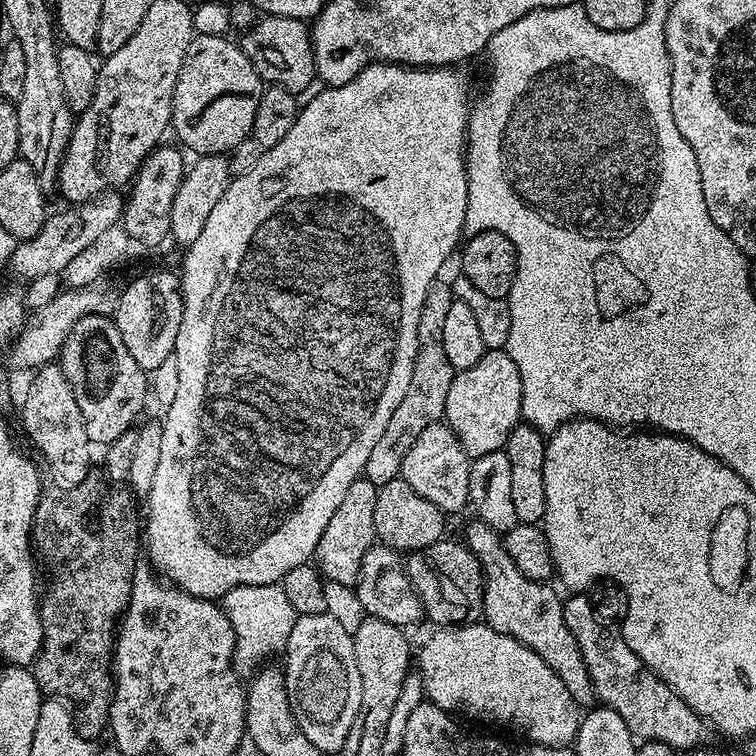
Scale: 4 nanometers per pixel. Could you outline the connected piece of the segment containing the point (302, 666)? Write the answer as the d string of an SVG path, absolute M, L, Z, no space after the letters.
M328 613L299 615L282 659L295 721L314 746L325 754L338 754L362 702L362 678L351 633Z

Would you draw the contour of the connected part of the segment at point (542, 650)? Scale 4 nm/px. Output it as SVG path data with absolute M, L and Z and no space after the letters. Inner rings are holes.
M473 519L471 523L466 545L484 568L483 619L494 630L534 650L534 654L538 654L538 658L542 658L542 662L546 662L546 666L550 666L550 670L562 678L563 685L570 690L570 698L574 698L576 704L591 705L596 700L596 691L590 670L586 670L582 650L578 650L578 642L574 642L574 634L570 626L566 626L562 596L551 588L551 583L526 578L526 574L514 566L514 558L506 554L501 533L495 532L481 520Z

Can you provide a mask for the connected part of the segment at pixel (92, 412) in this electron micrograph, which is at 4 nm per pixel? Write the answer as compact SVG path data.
M84 316L76 321L60 347L58 363L66 374L66 382L70 382L70 390L74 390L78 410L82 410L82 422L86 422L86 434L93 445L112 444L118 434L141 419L144 399L147 401L150 396L150 380L145 369L134 362L130 350L126 350L115 319Z

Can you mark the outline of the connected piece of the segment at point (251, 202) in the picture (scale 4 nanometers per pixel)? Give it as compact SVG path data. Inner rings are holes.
M377 62L377 63L374 63L374 64L367 64L367 65L366 65L366 66L365 66L365 68L364 68L364 69L363 69L363 70L361 70L361 71L360 71L360 72L359 72L359 73L358 73L358 75L356 75L356 76L355 76L355 78L354 78L354 79L352 79L352 80L351 80L351 81L350 81L350 82L346 82L346 83L345 83L345 84L343 84L343 85L342 85L342 86L334 86L334 87L333 87L333 88L329 88L329 87L327 87L327 86L324 86L324 87L321 87L321 89L322 89L322 90L321 90L321 92L320 92L320 93L318 93L318 94L317 94L317 96L312 96L312 95L309 95L309 96L308 96L308 97L307 97L307 99L308 99L308 98L309 98L309 100L308 100L308 105L307 105L307 104L306 104L306 103L305 103L305 104L304 104L304 105L303 105L303 107L301 107L301 110L300 110L300 112L299 112L299 113L298 113L298 114L297 114L297 115L296 115L296 121L295 121L295 122L294 122L294 126L290 126L290 130L286 130L286 138L282 138L282 142L278 142L278 146L274 146L274 147L273 147L273 148L269 148L269 149L267 149L267 150L266 150L266 151L265 151L265 152L263 152L263 153L262 153L262 154L261 154L261 156L260 156L260 157L259 157L259 158L258 158L258 162L254 162L254 166L250 166L250 170L246 170L246 171L245 171L245 172L241 172L241 173L239 173L239 175L237 175L237 176L236 176L236 177L235 177L235 179L233 179L233 181L232 181L232 183L231 183L231 184L229 184L229 186L228 186L228 189L227 189L227 190L226 190L226 194L222 194L222 198L221 198L221 199L220 199L220 201L219 201L219 202L218 202L218 206L214 206L214 211L213 211L213 212L211 212L211 213L210 213L210 218L206 218L206 226L202 226L202 234L198 234L198 238L194 238L194 242L193 242L193 243L192 243L192 244L189 244L189 245L187 245L187 248L186 248L186 251L185 251L185 252L188 252L188 253L186 253L186 254L185 254L185 256L184 256L184 269L182 269L182 270L181 270L181 269L179 269L179 272L178 272L178 275L179 275L179 277L180 277L180 291L181 291L181 292L183 292L183 294L184 294L184 309L183 309L183 310L182 310L182 326L178 326L178 338L177 338L177 339L176 339L176 351L175 351L175 353L174 353L174 355L175 355L175 357L176 357L176 361L177 361L177 362L178 362L178 394L174 394L174 402L170 402L170 406L169 406L169 407L168 407L168 408L167 408L167 410L166 410L166 411L165 411L165 412L164 412L164 413L163 413L163 415L164 415L164 416L162 416L162 423L163 423L163 425L164 425L164 429L163 429L163 430L162 430L162 450L161 450L161 451L160 451L160 453L159 453L159 454L158 454L158 467L157 467L157 469L156 469L156 473L155 473L155 474L154 474L154 483L153 483L153 484L152 484L152 485L150 485L150 490L149 490L149 491L148 491L148 494L147 494L147 497L146 497L146 503L148 503L148 521L146 521L146 520L144 520L144 521L143 521L143 524L142 524L142 536L143 536L143 539L144 539L144 540L145 540L145 541L146 541L146 556L147 556L147 552L148 552L148 556L149 556L149 558L150 558L150 559L152 559L152 561L150 561L150 564L151 564L151 567L152 567L152 568L153 568L153 569L155 569L155 571L156 571L156 572L157 572L157 573L159 573L159 575L160 575L160 576L161 576L161 577L164 577L164 578L167 578L167 579L168 579L168 580L169 580L169 581L171 581L171 583L173 583L173 584L175 584L175 585L176 585L176 587L177 587L177 588L181 588L181 590L182 590L182 591L184 591L184 592L185 592L185 593L186 593L186 594L190 594L190 595L191 595L191 596L197 596L197 597L198 597L198 599L200 599L200 600L211 600L211 601L213 601L213 602L216 602L216 601L219 601L219 600L220 600L220 599L221 599L221 598L222 598L222 597L223 597L223 596L224 596L224 595L225 595L225 594L227 594L227 593L228 593L228 592L229 592L229 591L230 591L230 590L234 590L234 589L235 589L235 588L237 588L237 587L238 587L238 586L266 586L266 585L267 585L267 584L280 584L280 583L281 583L281 580L282 580L282 578L283 578L283 576L284 576L284 575L286 575L286 574L289 574L289 573L290 573L290 570L294 570L294 568L295 568L295 567L300 567L300 566L302 566L302 565L303 565L303 564L308 564L308 563L309 563L309 561L311 561L311 560L312 560L312 559L313 559L313 557L315 557L315 555L316 555L316 547L317 547L317 546L318 546L318 538L322 538L322 530L326 530L326 525L328 525L328 523L330 523L330 517L332 517L332 516L333 516L333 515L334 515L334 510L338 510L338 506L339 506L339 505L340 505L340 504L341 504L341 503L342 503L342 497L344 497L344 495L346 495L346 490L350 490L350 482L354 482L354 481L355 481L355 480L359 480L359 479L361 479L361 476L362 476L362 473L363 473L363 470L364 470L364 467L365 467L365 466L366 466L366 458L370 458L370 450L374 450L374 442L378 442L378 438L382 438L382 430L386 430L386 422L390 422L390 414L394 414L394 410L395 410L395 408L397 408L397 407L398 407L398 402L402 402L402 397L403 397L403 396L404 396L404 395L405 395L405 394L406 394L406 386L410 386L410 374L411 374L411 373L412 373L412 371L413 371L413 370L414 370L414 358L415 358L415 357L416 357L416 351L417 351L417 350L418 350L418 314L419 314L419 313L420 313L420 311L421 311L421 310L422 310L422 302L426 302L426 290L430 290L430 286L431 286L431 285L432 285L432 284L434 284L434 283L437 283L437 280L438 280L438 277L439 277L439 276L436 276L436 275L438 275L438 274L439 274L439 272L440 272L440 271L442 271L442 270L443 270L443 268L444 268L444 263L446 263L446 262L447 262L447 260L448 260L448 259L450 259L450 258L451 258L451 256L452 256L452 259L453 259L453 256L454 256L454 253L455 253L455 252L456 252L456 251L457 251L457 248L458 248L458 245L459 245L459 244L460 244L460 243L461 243L461 240L462 240L462 237L463 237L463 236L464 236L464 235L465 235L465 231L464 231L464 219L465 219L465 218L466 218L466 202L467 202L467 201L468 201L468 166L467 166L467 163L466 163L466 145L467 145L467 143L468 143L468 114L469 114L469 111L470 111L470 99L469 99L469 100L468 100L468 80L467 80L467 78L466 78L466 77L464 77L464 76L463 76L463 74L462 74L462 73L460 73L460 71L461 71L461 69L460 69L460 68L459 68L459 67L456 67L456 66L449 66L449 67L446 67L446 68L425 68L425 69L422 69L422 68L413 68L413 67L411 67L411 66L409 66L409 65L407 65L407 64L385 64L385 63L383 63L383 62Z

